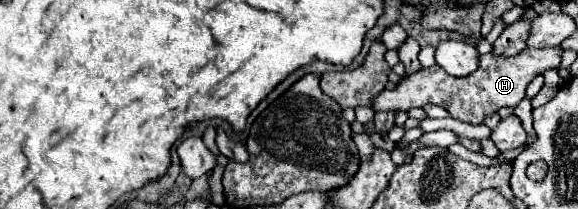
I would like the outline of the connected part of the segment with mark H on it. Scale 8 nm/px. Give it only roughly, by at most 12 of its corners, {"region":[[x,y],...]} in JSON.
{"region":[[558,47],[480,57],[464,79],[432,65],[382,91],[374,111],[434,103],[478,125],[516,107]]}

